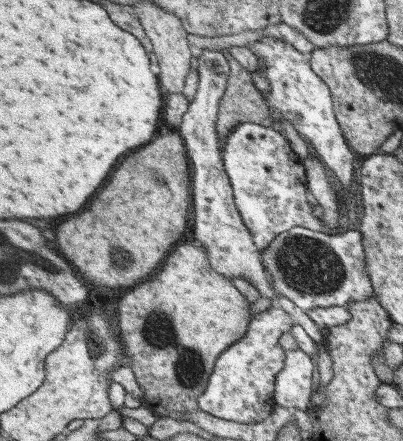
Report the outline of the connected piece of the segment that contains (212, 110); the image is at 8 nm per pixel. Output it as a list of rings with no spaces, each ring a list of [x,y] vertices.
[[[206,48],[198,59],[199,84],[194,98],[189,104],[183,122],[177,130],[185,140],[185,148],[193,163],[193,196],[195,207],[194,240],[205,247],[211,268],[226,278],[244,278],[253,283],[265,298],[273,301],[278,292],[269,280],[264,267],[261,250],[256,245],[250,228],[245,225],[236,205],[236,196],[232,180],[224,165],[221,152],[217,119],[220,116],[221,100],[227,90],[231,66],[227,58],[217,50]]]

